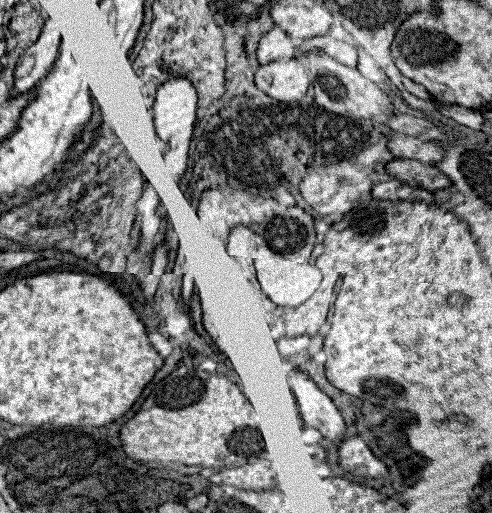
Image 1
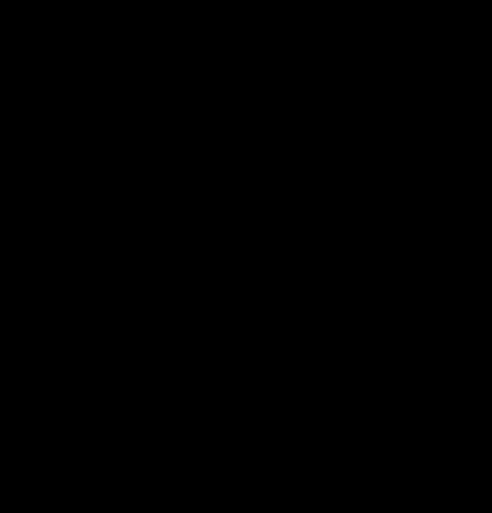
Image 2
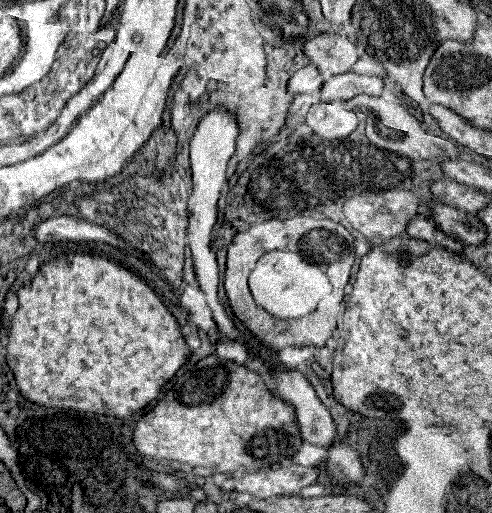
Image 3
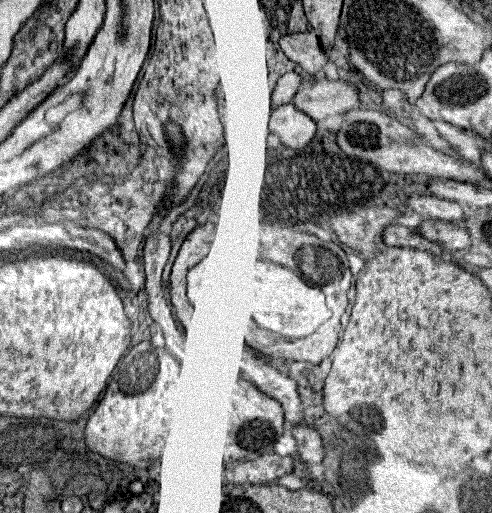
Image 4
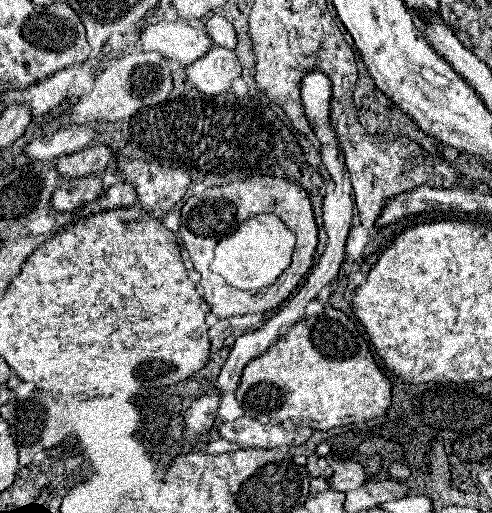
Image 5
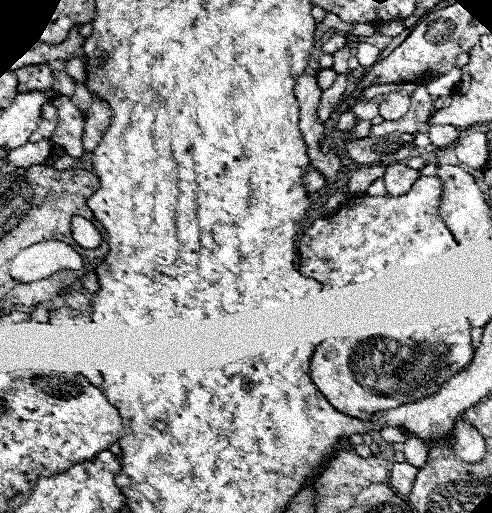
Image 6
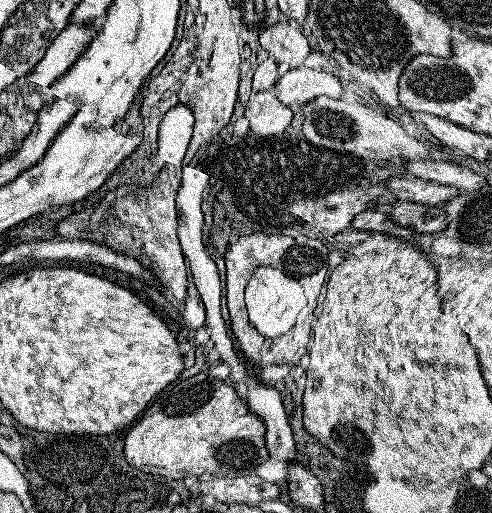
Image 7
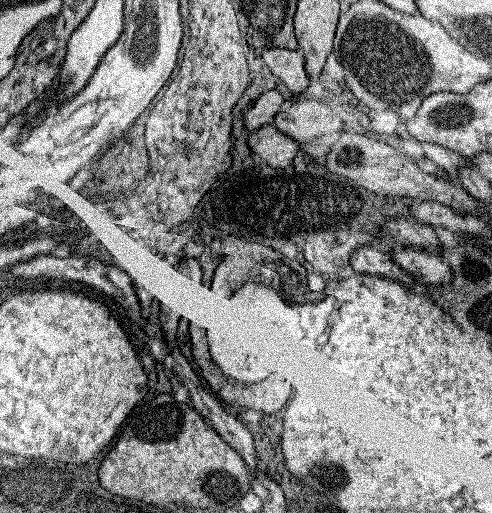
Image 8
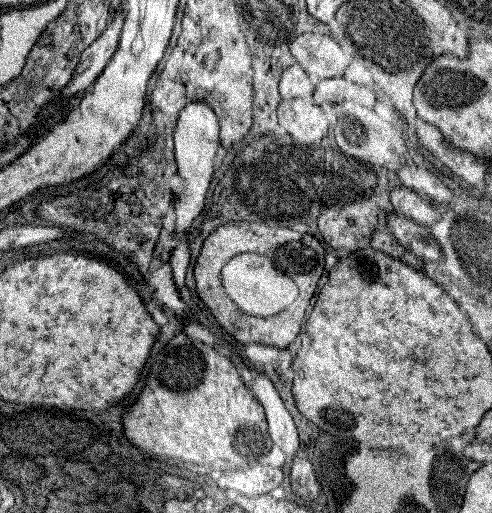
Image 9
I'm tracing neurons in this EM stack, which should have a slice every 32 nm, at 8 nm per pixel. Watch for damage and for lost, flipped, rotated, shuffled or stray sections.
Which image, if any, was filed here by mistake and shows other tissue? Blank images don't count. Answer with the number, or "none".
6

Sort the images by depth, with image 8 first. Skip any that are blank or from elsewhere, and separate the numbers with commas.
8, 4, 5, 7, 3, 9, 1

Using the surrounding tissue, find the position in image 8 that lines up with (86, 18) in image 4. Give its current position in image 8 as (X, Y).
(97, 33)

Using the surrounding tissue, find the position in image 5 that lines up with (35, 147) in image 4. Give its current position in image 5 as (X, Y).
(456, 115)

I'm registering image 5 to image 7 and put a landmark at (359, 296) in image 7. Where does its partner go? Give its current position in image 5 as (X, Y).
(140, 265)

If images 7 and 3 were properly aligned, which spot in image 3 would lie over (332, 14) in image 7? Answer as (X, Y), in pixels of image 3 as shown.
(376, 16)

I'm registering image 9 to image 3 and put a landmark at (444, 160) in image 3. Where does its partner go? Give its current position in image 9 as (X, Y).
(403, 171)

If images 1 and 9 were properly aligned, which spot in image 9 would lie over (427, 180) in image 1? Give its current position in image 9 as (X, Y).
(416, 242)

